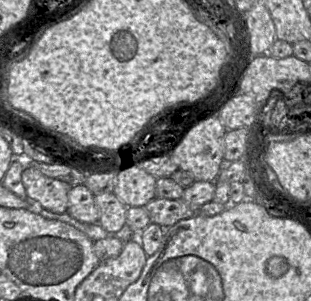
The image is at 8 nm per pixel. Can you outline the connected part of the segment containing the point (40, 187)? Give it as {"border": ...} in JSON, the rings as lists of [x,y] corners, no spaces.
{"border":[[[26,164],[22,173],[22,182],[27,198],[33,205],[40,205],[54,213],[64,213],[68,208],[70,185],[44,175],[33,165]]]}

